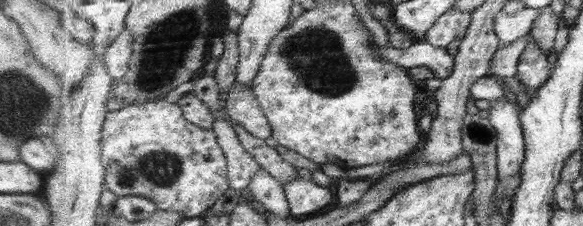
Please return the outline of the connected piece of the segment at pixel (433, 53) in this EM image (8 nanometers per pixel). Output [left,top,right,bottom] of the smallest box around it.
[374,40,455,80]

